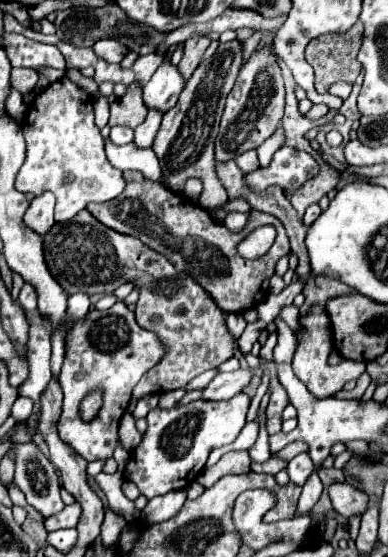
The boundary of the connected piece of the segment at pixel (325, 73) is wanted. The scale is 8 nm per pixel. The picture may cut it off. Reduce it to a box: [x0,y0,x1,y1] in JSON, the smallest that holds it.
[307,21,363,93]

